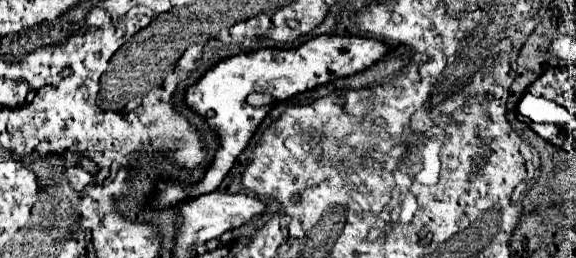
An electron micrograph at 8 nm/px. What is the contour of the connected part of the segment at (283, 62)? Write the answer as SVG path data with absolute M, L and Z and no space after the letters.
M320 35L296 49L260 49L256 53L240 53L220 61L212 67L196 85L186 91L186 105L194 109L198 115L206 117L208 123L222 135L220 149L212 161L212 167L206 171L206 177L196 185L184 185L180 181L160 181L160 191L154 195L154 207L170 207L186 197L198 197L204 193L212 193L218 189L226 173L232 169L236 157L248 147L248 141L268 115L268 107L250 107L246 105L246 97L250 93L270 93L274 97L286 95L294 97L298 93L316 89L334 79L356 75L388 53L388 45L374 37L358 37L358 35Z

